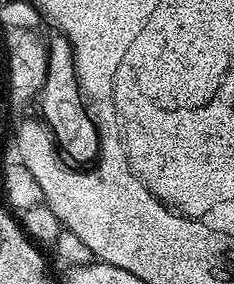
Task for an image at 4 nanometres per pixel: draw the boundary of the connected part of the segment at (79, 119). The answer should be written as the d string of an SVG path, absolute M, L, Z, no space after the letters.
M56 34L54 38L55 40L50 40L49 43L47 76L44 79L42 92L38 96L37 103L41 108L42 122L47 124L47 128L51 130L51 135L57 137L58 143L67 146L70 162L76 163L79 159L89 159L87 147L94 148L98 144L99 130L95 127L95 122L89 117L87 106L83 104L83 97L79 94L73 49L68 47L64 35Z

